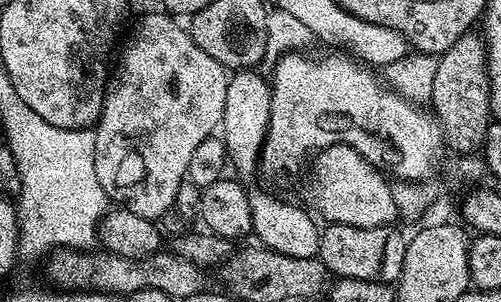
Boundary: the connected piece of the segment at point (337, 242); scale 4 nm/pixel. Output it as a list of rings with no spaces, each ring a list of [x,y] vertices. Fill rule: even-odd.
[[[328,224],[320,233],[318,258],[333,277],[366,278],[366,282],[395,285],[402,274],[408,241],[396,226],[342,226]]]

